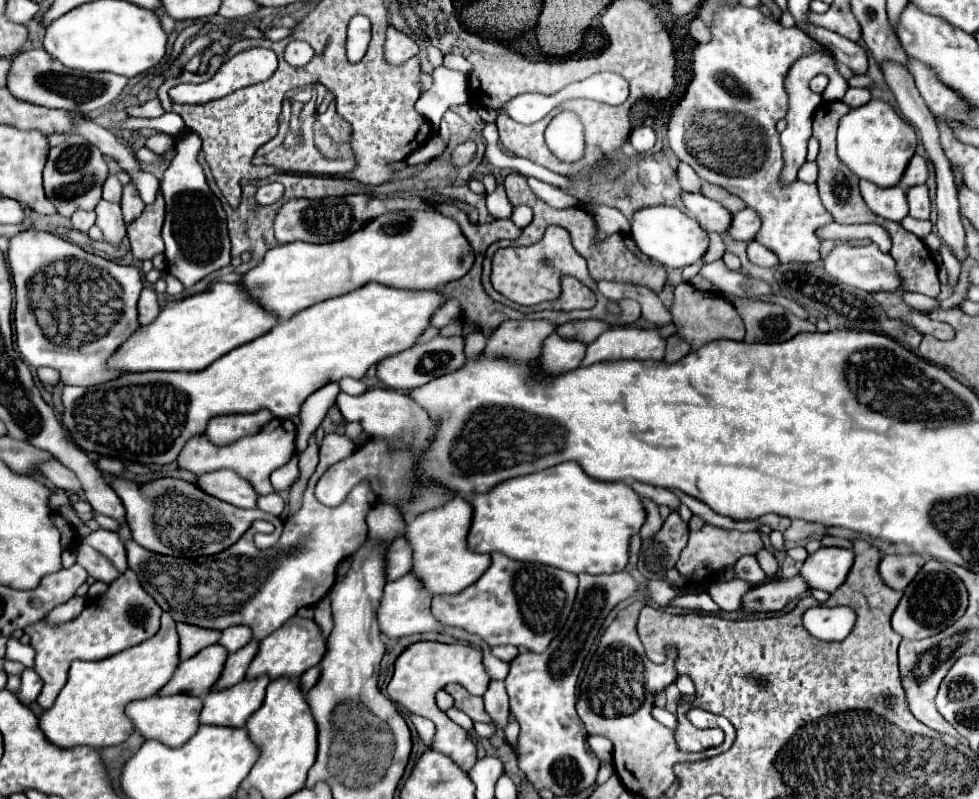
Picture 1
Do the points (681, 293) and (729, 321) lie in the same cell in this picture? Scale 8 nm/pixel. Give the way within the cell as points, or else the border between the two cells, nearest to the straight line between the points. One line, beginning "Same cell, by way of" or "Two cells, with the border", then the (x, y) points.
Same cell, by way of (701, 319)

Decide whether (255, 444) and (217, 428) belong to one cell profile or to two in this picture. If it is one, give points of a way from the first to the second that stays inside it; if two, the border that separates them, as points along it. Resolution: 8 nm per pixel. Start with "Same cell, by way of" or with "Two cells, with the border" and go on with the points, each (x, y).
Two cells, with the border (204, 434), (208, 441), (215, 446), (231, 445), (238, 442), (238, 439), (255, 435), (273, 418)

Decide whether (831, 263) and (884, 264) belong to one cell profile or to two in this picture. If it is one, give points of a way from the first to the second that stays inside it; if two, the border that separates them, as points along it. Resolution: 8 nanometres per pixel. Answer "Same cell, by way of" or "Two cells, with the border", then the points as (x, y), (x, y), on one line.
Same cell, by way of (861, 252)

